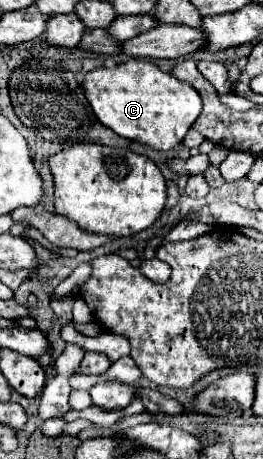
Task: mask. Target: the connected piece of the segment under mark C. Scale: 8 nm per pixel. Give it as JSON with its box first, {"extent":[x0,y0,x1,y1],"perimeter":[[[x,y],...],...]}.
{"extent":[82,59,202,151],"perimeter":[[[130,59],[116,67],[98,67],[84,75],[82,87],[102,125],[120,137],[150,145],[158,151],[170,151],[182,143],[186,131],[202,111],[202,99],[192,85],[178,81],[146,59]]]}

